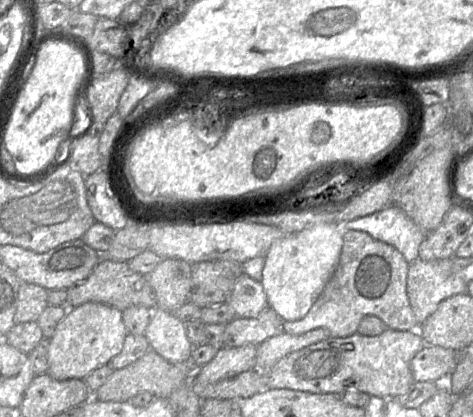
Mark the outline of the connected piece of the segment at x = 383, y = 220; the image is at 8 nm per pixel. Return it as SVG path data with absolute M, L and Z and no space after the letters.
M396 205L349 220L342 226L345 230L366 232L374 239L393 246L408 263L418 258L419 246L426 237L425 231Z

